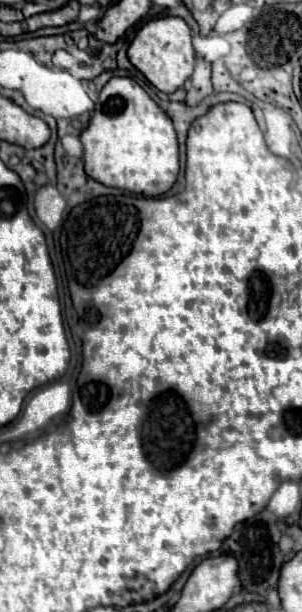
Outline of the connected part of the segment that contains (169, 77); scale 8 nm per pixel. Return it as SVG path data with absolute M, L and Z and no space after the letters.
M176 16L150 20L138 30L136 38L132 40L128 48L128 58L160 92L172 94L182 88L194 72L196 54L192 46L192 30L182 18Z

